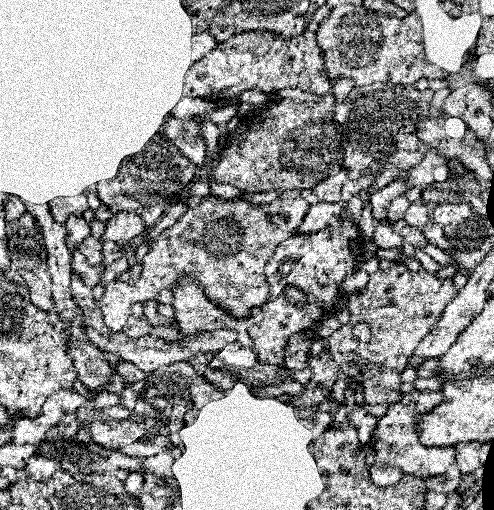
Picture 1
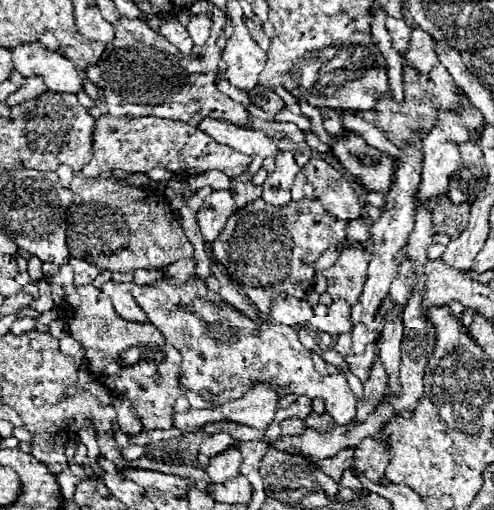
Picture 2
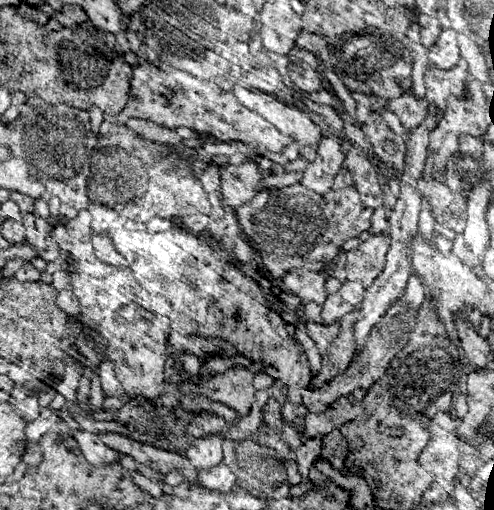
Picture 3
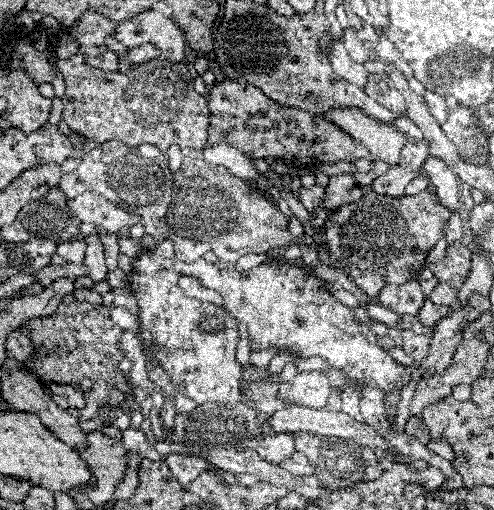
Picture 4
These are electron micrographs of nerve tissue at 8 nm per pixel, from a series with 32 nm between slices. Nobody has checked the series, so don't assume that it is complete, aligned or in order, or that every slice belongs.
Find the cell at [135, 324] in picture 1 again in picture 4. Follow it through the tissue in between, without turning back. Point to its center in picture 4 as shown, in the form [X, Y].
[373, 411]

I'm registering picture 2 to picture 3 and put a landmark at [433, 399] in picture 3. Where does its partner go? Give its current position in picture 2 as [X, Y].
[481, 411]

